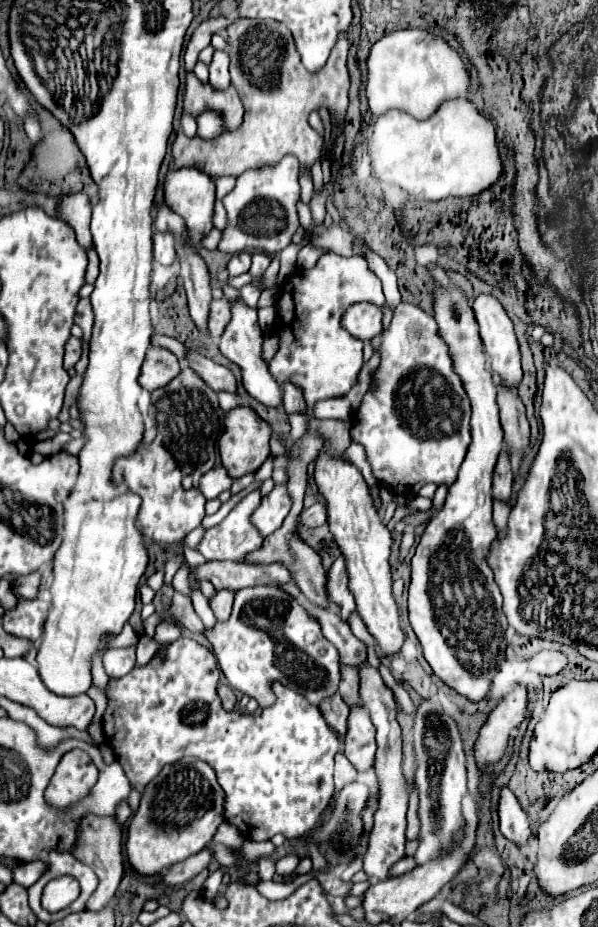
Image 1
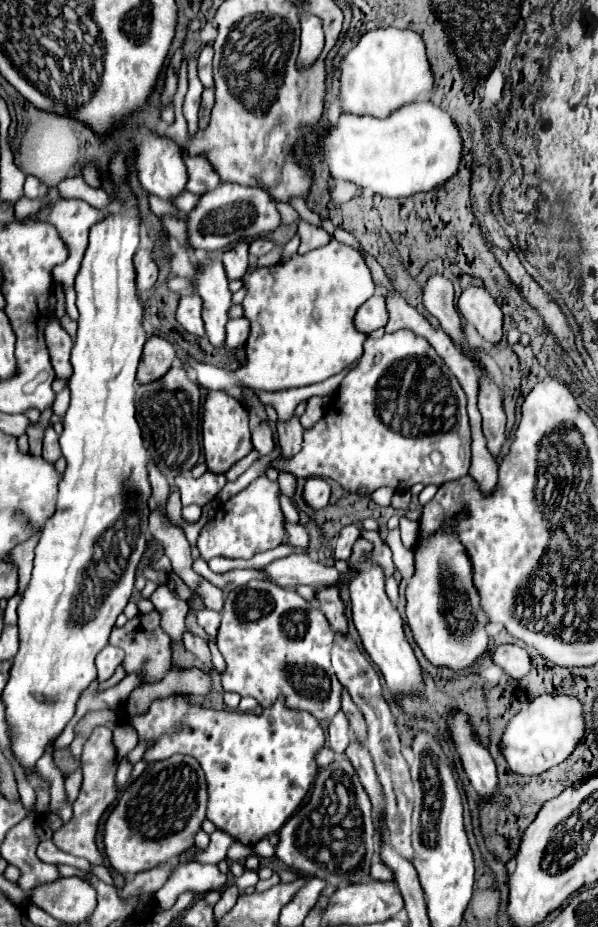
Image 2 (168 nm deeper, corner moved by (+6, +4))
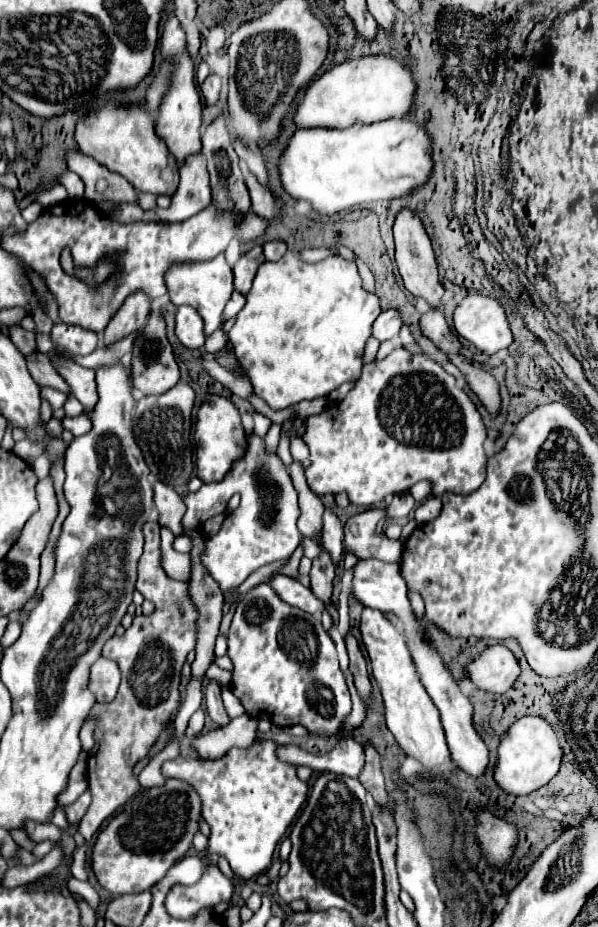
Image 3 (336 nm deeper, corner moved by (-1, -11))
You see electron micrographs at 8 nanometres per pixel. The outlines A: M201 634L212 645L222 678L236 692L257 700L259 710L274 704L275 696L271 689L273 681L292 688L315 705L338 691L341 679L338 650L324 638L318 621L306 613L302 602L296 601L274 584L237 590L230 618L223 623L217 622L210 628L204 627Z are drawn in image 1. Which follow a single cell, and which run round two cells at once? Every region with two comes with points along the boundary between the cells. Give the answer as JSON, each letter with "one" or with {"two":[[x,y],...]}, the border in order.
{"A":"one"}

